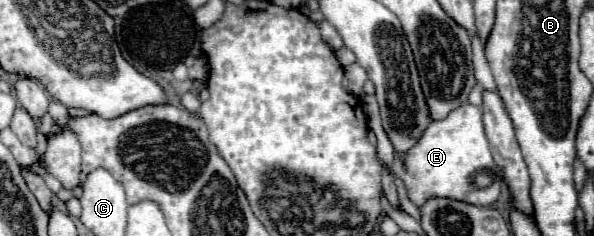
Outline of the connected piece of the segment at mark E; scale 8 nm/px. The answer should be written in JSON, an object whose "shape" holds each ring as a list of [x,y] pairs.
{"shape":[[[471,104],[459,106],[445,120],[431,122],[405,156],[395,154],[392,168],[407,188],[409,200],[417,206],[429,198],[453,198],[475,206],[489,206],[499,198],[503,180],[487,146],[481,108]]]}

